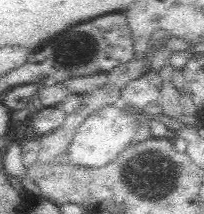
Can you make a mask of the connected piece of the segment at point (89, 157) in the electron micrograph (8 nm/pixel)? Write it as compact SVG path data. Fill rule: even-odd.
M119 104L105 106L83 121L66 150L68 164L75 168L95 169L106 166L115 161L126 147L135 143L136 115Z

